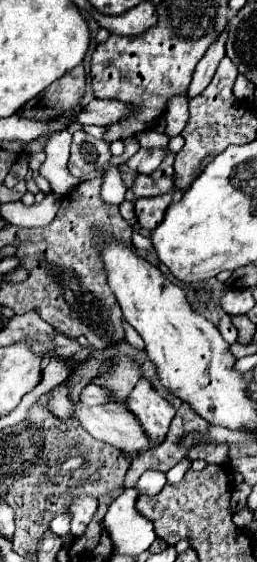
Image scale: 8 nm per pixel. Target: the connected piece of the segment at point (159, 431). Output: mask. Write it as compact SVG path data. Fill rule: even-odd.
M140 379L138 385L132 389L126 407L128 411L132 411L146 437L150 439L150 447L156 447L166 439L170 421L174 419L176 411L150 387L146 379Z

